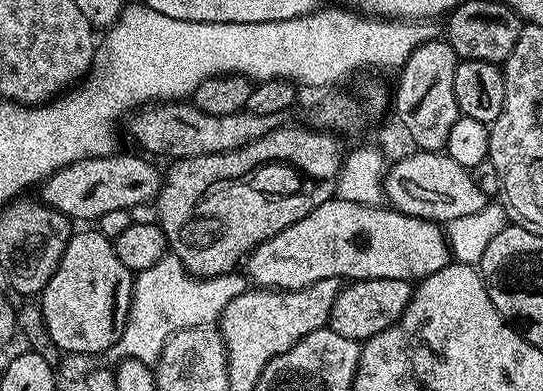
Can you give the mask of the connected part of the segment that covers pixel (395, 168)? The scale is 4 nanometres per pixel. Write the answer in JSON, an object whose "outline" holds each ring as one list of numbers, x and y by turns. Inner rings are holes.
{"outline":[[414,151,411,157,393,162,384,174,384,197,399,213,439,223,476,215,488,204,488,194,479,187,475,174,442,151]]}

